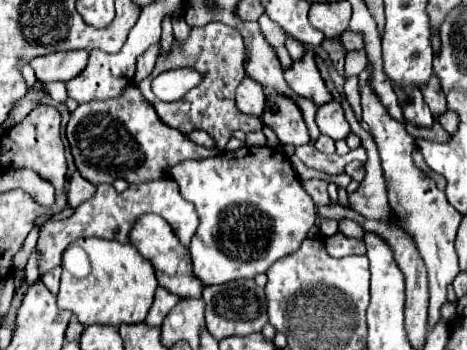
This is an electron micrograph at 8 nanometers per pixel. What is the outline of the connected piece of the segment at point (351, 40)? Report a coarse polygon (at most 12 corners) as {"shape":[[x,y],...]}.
{"shape":[[353,30],[341,36],[347,52],[363,49],[363,34]]}

